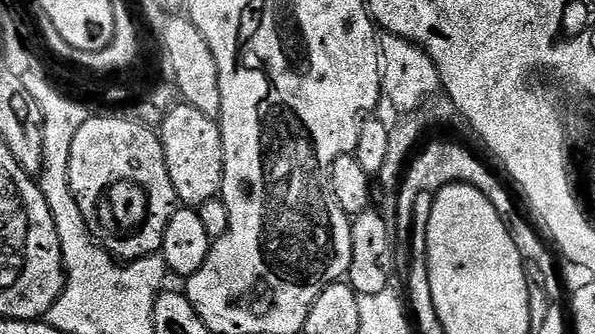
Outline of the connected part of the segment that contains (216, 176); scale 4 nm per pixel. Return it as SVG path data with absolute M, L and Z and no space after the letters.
M178 103L167 114L159 129L163 154L167 162L167 174L171 174L171 186L175 186L175 194L182 205L198 209L203 202L220 197L223 186L223 138L221 125L214 117L202 114L190 104Z

